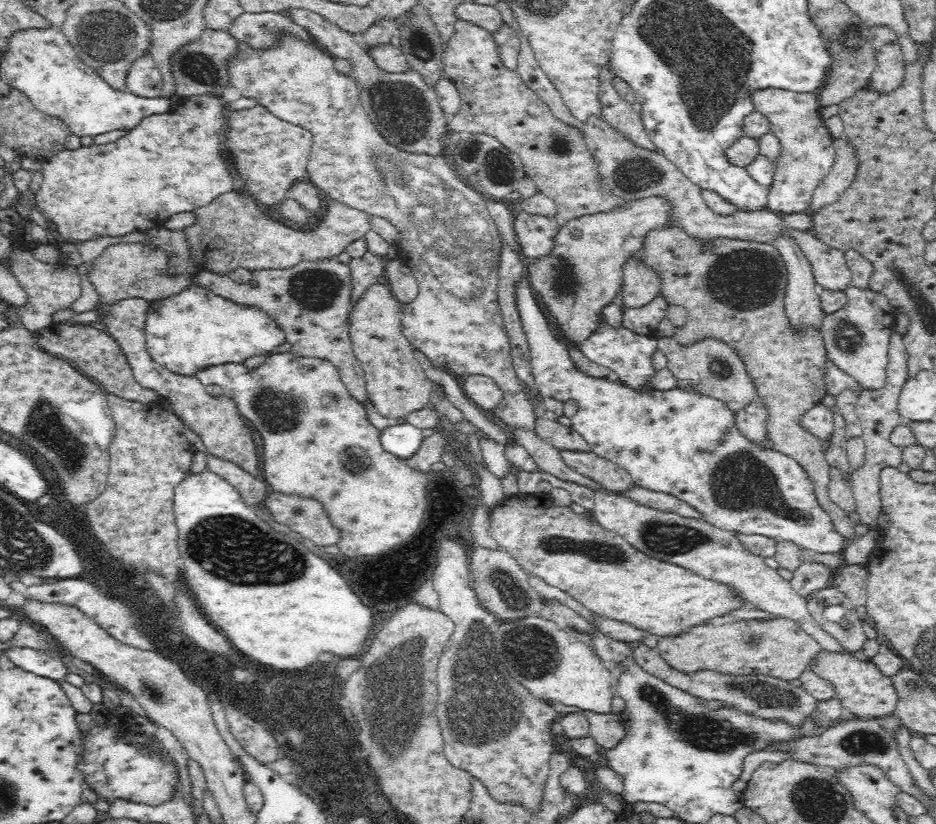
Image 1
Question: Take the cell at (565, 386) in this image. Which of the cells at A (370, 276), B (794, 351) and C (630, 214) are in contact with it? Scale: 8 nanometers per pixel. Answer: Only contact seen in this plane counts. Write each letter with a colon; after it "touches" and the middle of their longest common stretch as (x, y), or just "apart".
A: apart
B: touches (814, 494)
C: touches (556, 330)

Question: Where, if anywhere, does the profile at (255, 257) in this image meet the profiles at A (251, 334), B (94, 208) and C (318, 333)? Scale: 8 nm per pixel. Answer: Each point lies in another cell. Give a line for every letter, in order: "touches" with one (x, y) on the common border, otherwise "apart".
A: apart
B: touches (213, 199)
C: touches (293, 263)

